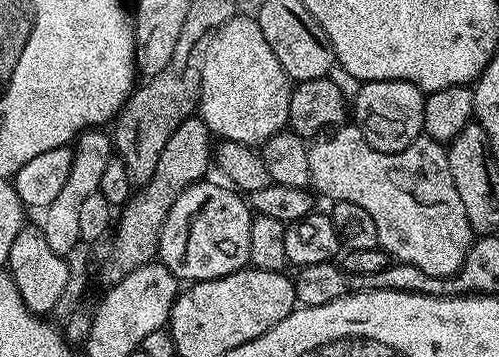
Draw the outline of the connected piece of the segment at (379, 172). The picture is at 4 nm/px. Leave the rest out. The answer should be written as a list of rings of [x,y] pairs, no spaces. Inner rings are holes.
[[[347,123],[309,146],[310,185],[330,197],[331,202],[343,201],[364,207],[364,211],[368,211],[368,215],[372,215],[372,220],[376,222],[379,246],[395,262],[403,261],[412,267],[420,267],[420,271],[428,271],[428,275],[433,277],[447,277],[462,266],[470,242],[475,240],[476,235],[470,230],[468,215],[464,215],[464,203],[460,203],[456,183],[452,183],[446,150],[447,146],[443,142],[421,135],[399,153],[385,153],[370,146],[356,124]]]

